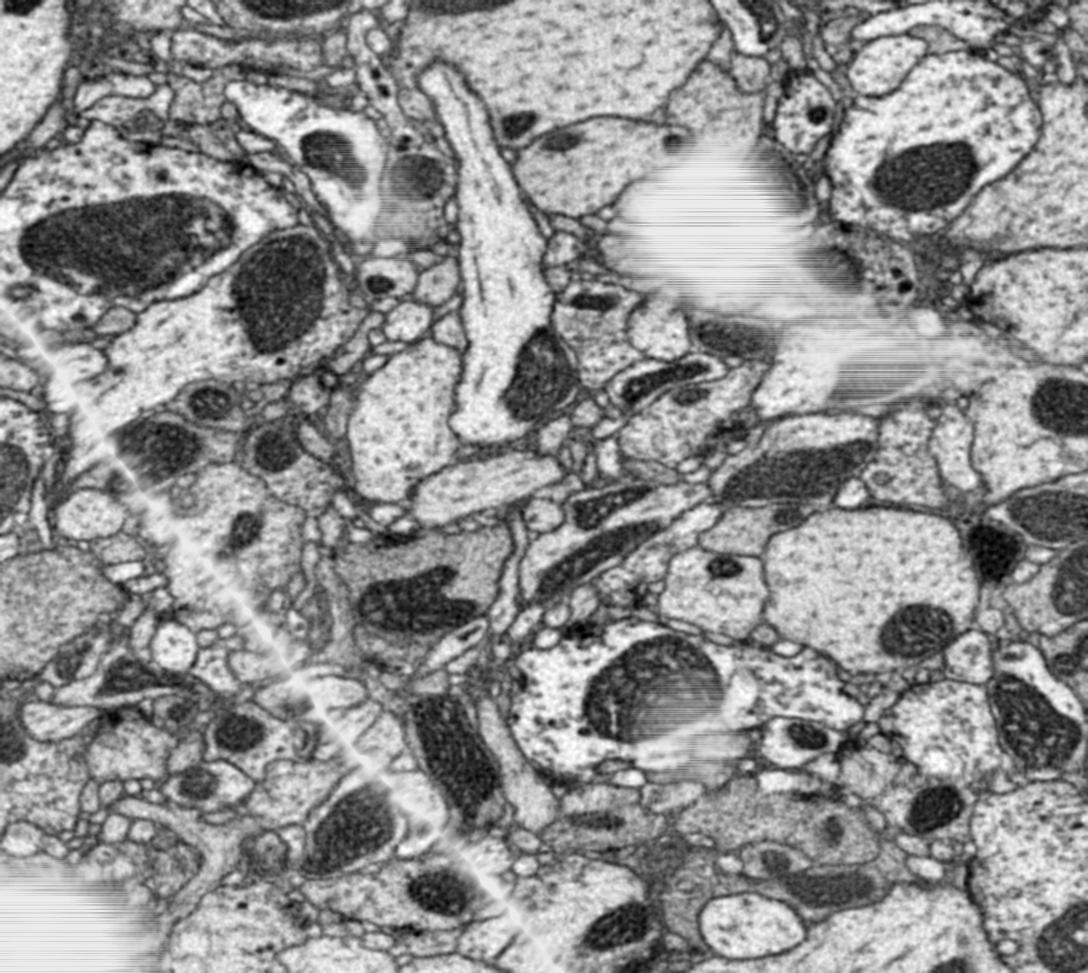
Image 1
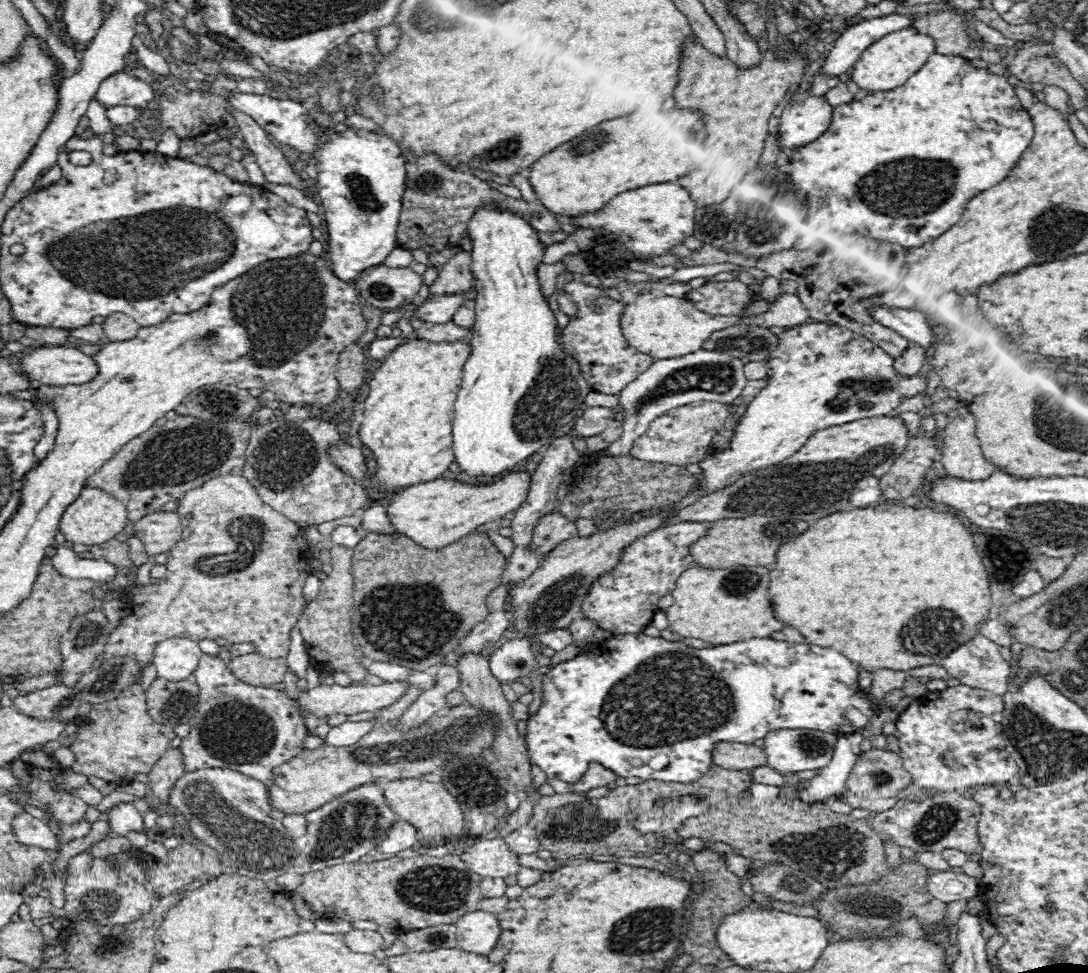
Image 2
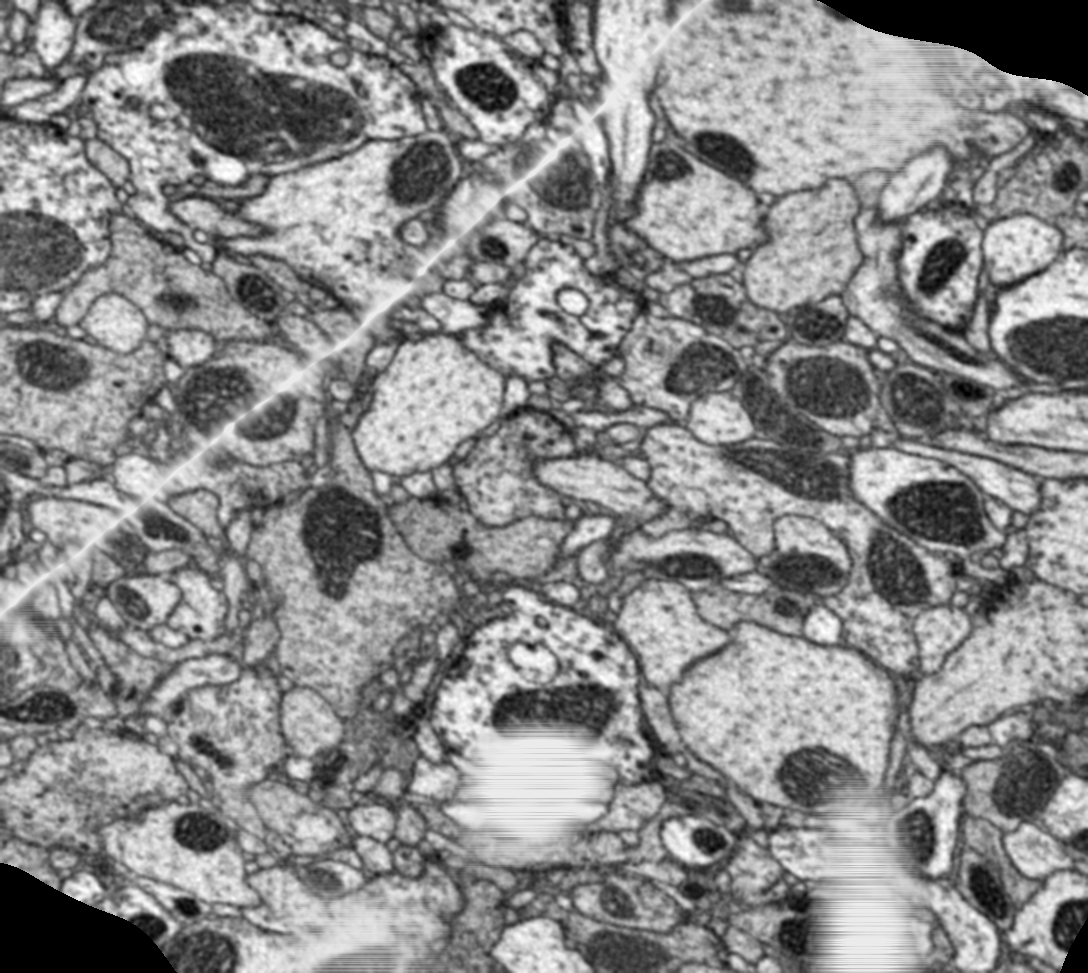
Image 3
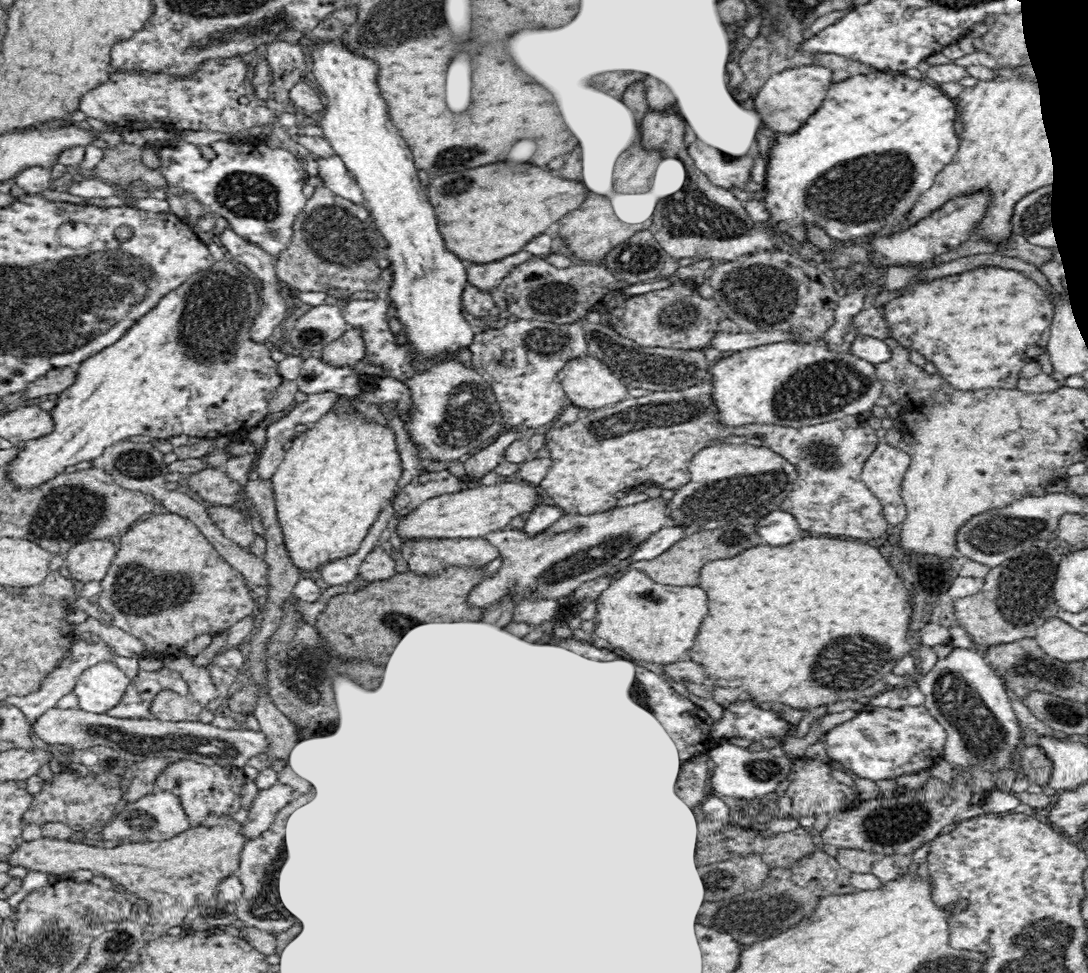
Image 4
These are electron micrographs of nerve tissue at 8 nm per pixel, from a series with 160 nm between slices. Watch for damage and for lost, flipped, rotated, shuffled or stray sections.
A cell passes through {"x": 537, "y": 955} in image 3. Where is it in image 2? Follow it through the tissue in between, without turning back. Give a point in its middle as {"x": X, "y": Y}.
{"x": 775, "y": 941}

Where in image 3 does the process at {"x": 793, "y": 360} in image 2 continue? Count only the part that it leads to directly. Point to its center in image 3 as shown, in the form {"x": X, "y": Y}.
{"x": 932, "y": 505}

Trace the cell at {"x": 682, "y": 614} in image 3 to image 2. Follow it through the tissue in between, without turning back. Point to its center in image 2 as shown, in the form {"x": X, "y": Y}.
{"x": 728, "y": 605}

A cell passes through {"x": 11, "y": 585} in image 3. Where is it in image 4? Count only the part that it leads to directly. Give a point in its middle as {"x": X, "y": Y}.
{"x": 173, "y": 877}

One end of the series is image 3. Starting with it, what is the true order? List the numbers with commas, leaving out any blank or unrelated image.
3, 4, 1, 2

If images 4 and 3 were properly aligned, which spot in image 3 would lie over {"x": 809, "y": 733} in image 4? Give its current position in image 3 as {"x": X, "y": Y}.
{"x": 761, "y": 819}

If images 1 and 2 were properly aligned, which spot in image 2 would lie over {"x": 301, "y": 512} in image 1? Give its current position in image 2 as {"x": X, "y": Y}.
{"x": 311, "y": 521}

